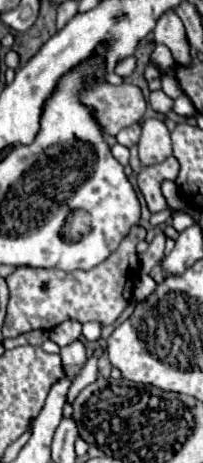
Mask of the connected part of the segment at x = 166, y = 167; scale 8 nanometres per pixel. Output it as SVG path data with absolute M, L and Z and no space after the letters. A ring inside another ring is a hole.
M167 157L163 163L147 167L139 173L137 185L145 197L151 213L167 209L167 201L161 193L161 183L165 179L177 179L177 173L179 173L179 161L175 157Z

